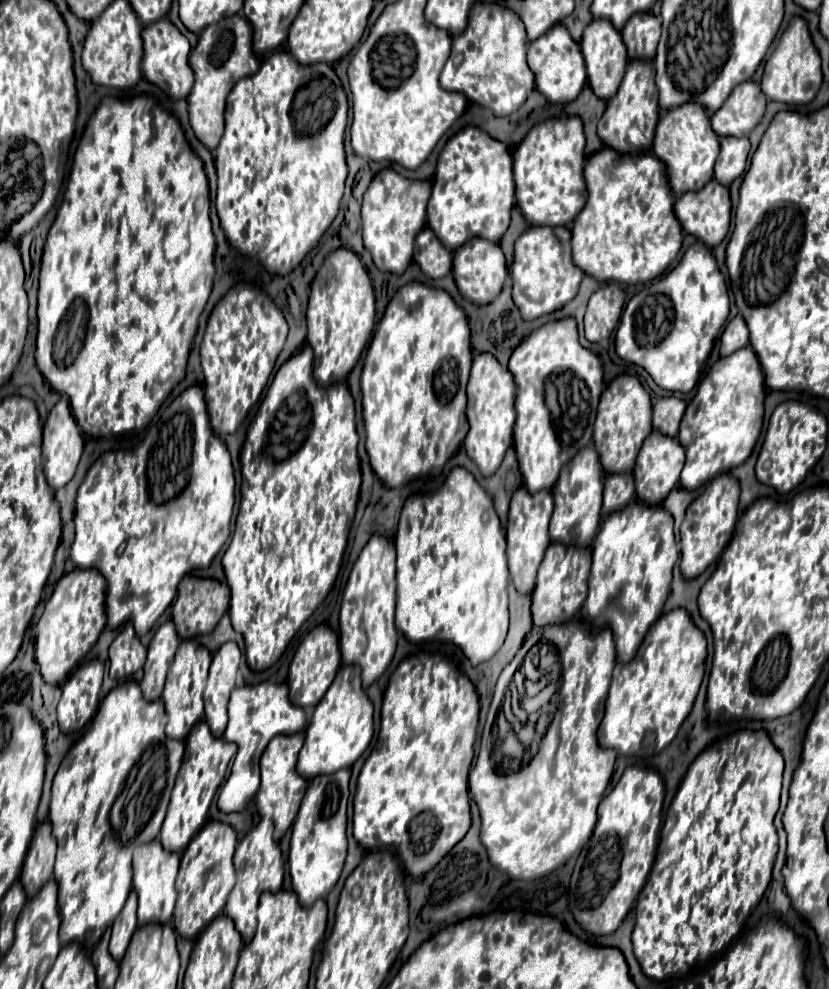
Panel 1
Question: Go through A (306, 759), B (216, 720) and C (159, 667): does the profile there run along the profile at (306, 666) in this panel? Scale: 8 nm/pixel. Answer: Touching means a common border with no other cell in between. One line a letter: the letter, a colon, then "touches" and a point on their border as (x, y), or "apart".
A: touches (329, 686)
B: apart
C: apart

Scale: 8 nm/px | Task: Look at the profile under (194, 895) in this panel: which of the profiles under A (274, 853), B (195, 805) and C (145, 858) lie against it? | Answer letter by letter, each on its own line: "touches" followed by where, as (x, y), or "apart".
A: touches (235, 875)
B: touches (194, 835)
C: touches (175, 887)

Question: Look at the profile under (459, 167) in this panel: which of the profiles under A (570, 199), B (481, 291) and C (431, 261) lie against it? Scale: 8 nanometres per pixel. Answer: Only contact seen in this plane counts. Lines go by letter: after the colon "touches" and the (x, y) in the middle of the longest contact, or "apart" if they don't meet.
A: touches (512, 177)
B: touches (479, 237)
C: touches (439, 238)

